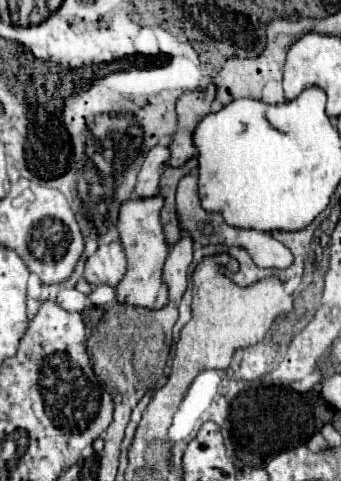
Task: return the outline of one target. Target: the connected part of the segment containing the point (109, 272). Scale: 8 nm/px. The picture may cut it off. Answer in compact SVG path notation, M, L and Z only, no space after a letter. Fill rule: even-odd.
M118 241L100 245L94 255L88 257L84 267L84 279L98 287L98 285L110 285L116 287L126 273L126 255Z

